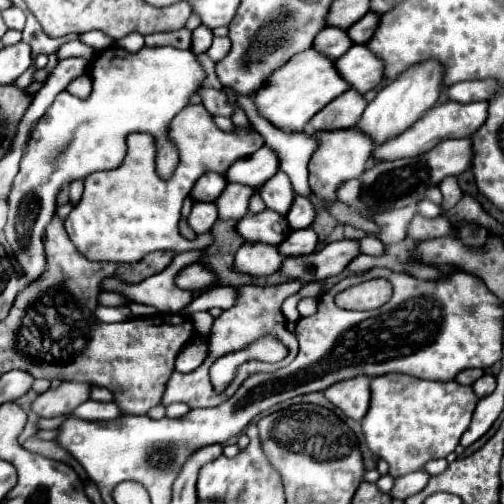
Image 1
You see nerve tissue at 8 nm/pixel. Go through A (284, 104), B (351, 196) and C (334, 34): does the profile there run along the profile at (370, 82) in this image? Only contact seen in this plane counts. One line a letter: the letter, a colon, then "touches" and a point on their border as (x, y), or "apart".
A: touches (341, 74)
B: apart
C: touches (346, 52)

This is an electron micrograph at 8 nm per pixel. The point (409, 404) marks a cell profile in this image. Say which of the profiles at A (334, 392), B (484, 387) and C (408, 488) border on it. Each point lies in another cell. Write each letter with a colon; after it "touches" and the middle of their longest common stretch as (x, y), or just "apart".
A: touches (370, 399)
B: touches (474, 392)
C: touches (409, 473)

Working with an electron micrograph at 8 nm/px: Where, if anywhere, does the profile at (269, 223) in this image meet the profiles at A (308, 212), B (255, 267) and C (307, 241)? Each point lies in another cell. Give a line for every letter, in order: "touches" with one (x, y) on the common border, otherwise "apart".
A: touches (288, 223)
B: touches (261, 241)
C: touches (285, 238)

